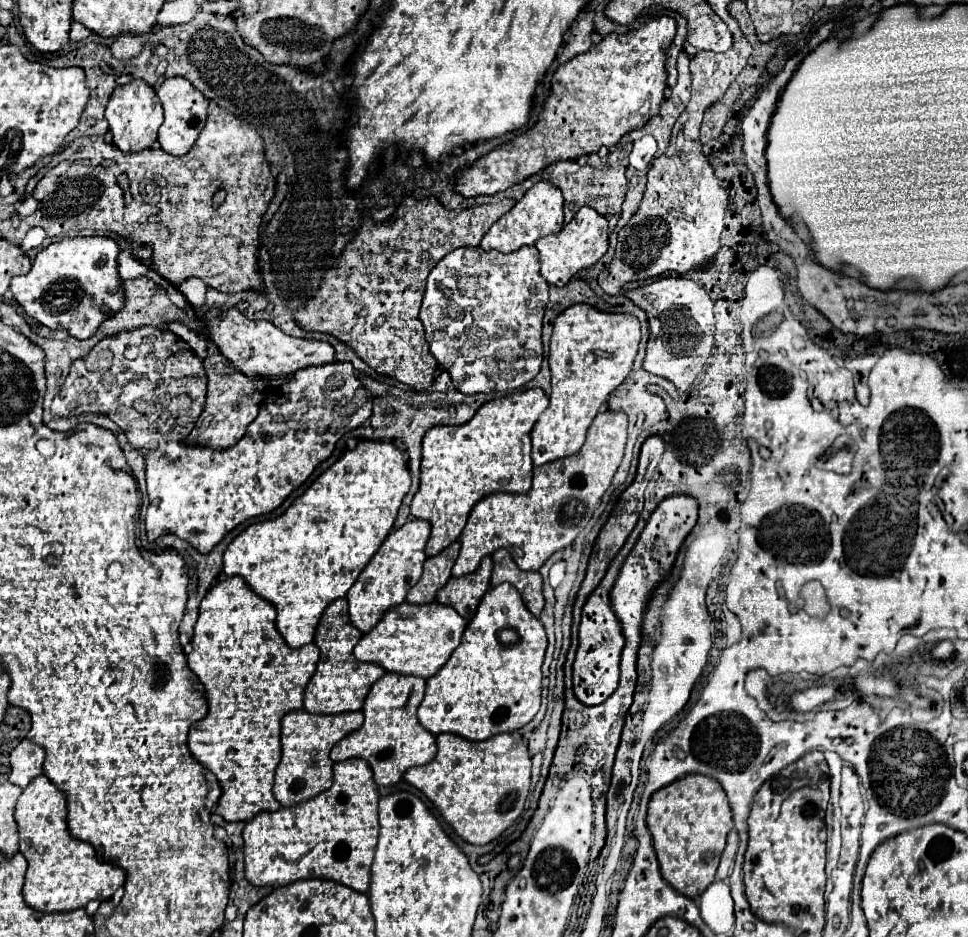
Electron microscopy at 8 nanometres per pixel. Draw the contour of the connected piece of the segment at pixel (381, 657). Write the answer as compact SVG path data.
M401 603L389 609L377 623L377 627L361 637L361 641L353 649L353 655L363 663L377 663L393 673L429 679L447 663L451 653L459 647L465 625L467 621L451 607L439 603Z

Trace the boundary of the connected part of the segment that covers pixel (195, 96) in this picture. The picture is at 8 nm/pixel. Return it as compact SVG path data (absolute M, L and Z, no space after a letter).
M171 77L163 81L163 85L157 91L157 97L165 109L165 121L159 129L159 145L165 153L181 157L189 153L189 149L195 145L195 139L199 137L201 129L205 127L207 121L207 105L209 101L199 93L187 79L183 77Z

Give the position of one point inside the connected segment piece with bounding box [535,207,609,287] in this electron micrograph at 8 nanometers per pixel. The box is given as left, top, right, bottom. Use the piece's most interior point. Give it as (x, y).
(583, 241)

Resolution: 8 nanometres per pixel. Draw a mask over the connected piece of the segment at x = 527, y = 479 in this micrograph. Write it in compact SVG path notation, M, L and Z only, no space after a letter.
M543 389L513 391L505 397L487 401L471 421L463 425L439 425L431 427L423 437L423 457L421 457L421 485L413 497L411 513L417 519L431 523L431 537L427 541L427 557L439 555L447 545L457 541L473 505L489 493L527 493L531 489L533 461L531 461L531 429L539 415L547 409L549 399Z

